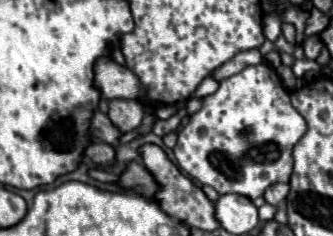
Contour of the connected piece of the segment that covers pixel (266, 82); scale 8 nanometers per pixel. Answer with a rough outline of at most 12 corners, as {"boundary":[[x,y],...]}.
{"boundary":[[266,62],[220,82],[174,156],[218,194],[288,182],[306,120]]}

